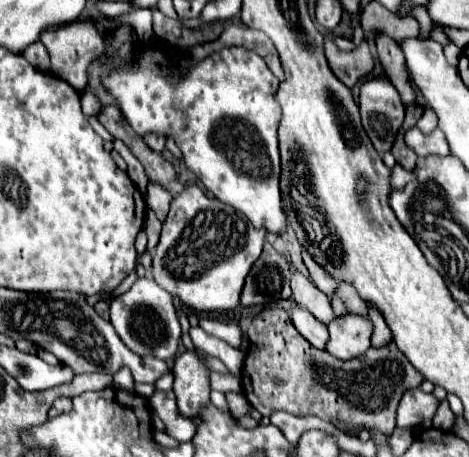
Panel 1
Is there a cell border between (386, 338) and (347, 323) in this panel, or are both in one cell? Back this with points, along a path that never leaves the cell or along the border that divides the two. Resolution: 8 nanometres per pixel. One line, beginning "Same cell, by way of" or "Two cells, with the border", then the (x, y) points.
Two cells, with the border (368, 315), (369, 317), (371, 317), (372, 322), (374, 323), (374, 333), (371, 337), (371, 347)

